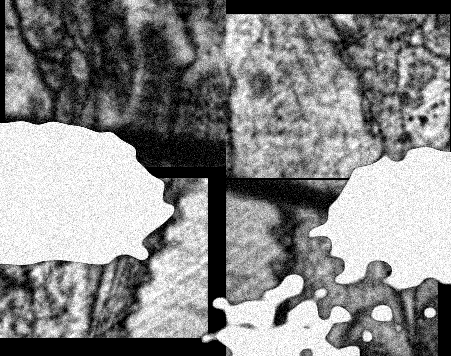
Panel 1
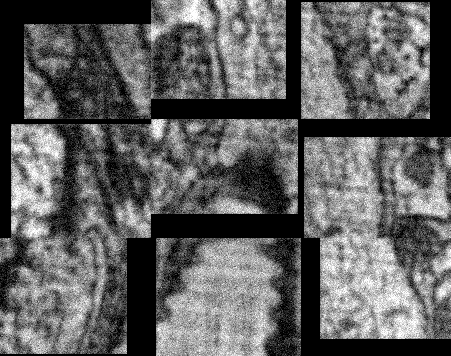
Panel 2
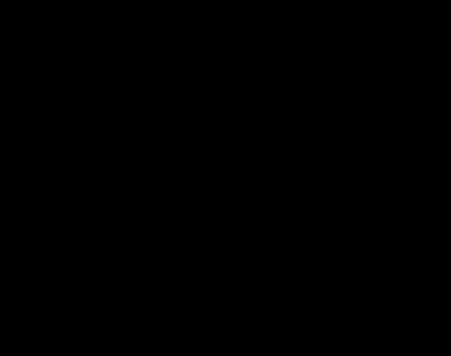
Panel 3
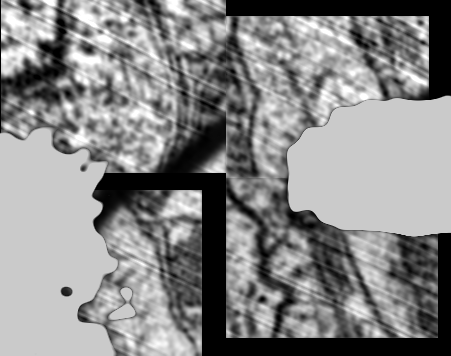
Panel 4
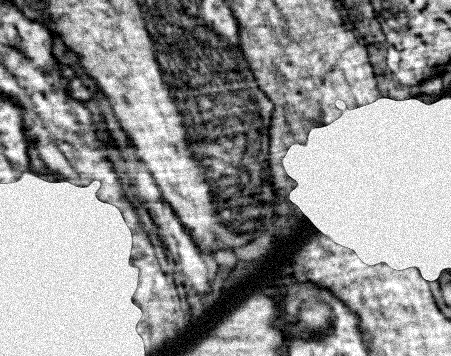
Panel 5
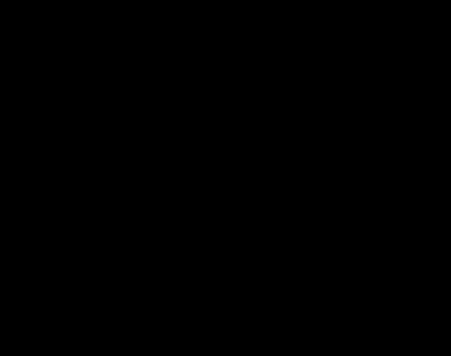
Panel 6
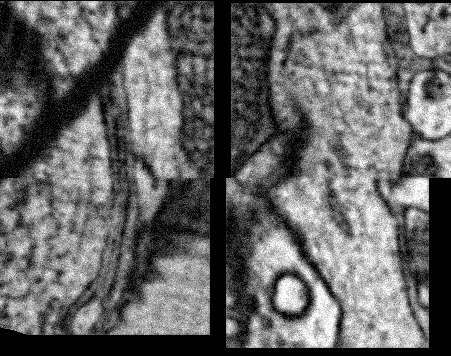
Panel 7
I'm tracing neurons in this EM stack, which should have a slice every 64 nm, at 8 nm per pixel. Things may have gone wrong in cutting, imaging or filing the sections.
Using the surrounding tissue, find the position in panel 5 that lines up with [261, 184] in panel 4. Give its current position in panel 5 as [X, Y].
[24, 66]

